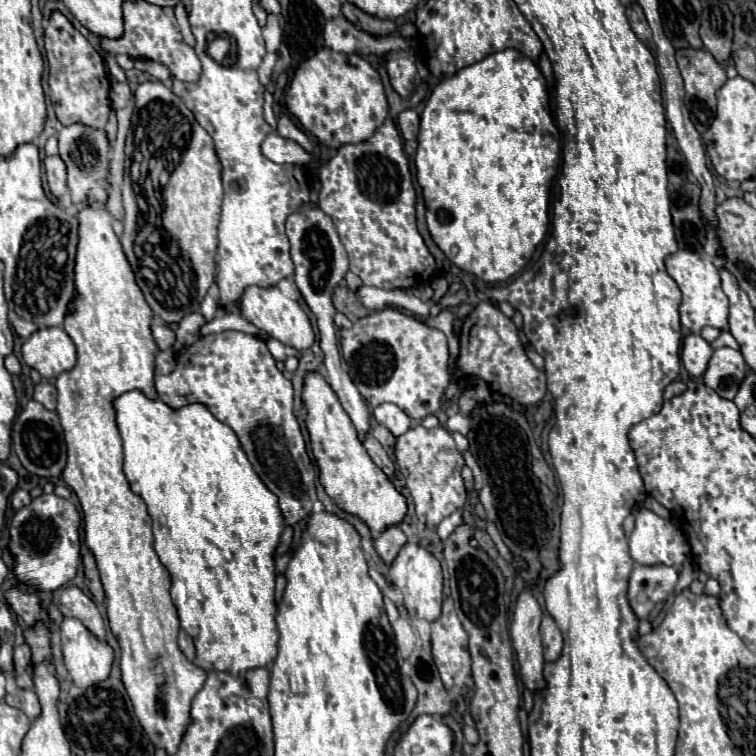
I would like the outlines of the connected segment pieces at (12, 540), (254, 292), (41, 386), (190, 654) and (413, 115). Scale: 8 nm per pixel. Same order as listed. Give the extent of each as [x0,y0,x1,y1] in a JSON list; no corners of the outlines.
[[9,494,81,592],[239,286,315,350],[33,382,57,410],[179,630,195,660],[397,109,420,141]]

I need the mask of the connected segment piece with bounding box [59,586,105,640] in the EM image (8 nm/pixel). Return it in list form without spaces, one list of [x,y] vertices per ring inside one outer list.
[[[77,586],[65,588],[59,598],[59,610],[63,616],[73,616],[73,618],[81,620],[97,638],[105,640],[105,620],[99,614],[93,600],[89,596],[85,596],[85,592],[81,588],[77,588]]]

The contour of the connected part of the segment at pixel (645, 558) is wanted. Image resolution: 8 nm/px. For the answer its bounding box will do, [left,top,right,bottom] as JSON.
[629,506,689,566]

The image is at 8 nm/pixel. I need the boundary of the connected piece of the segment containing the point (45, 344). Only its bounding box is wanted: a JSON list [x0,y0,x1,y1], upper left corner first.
[21,326,77,378]

